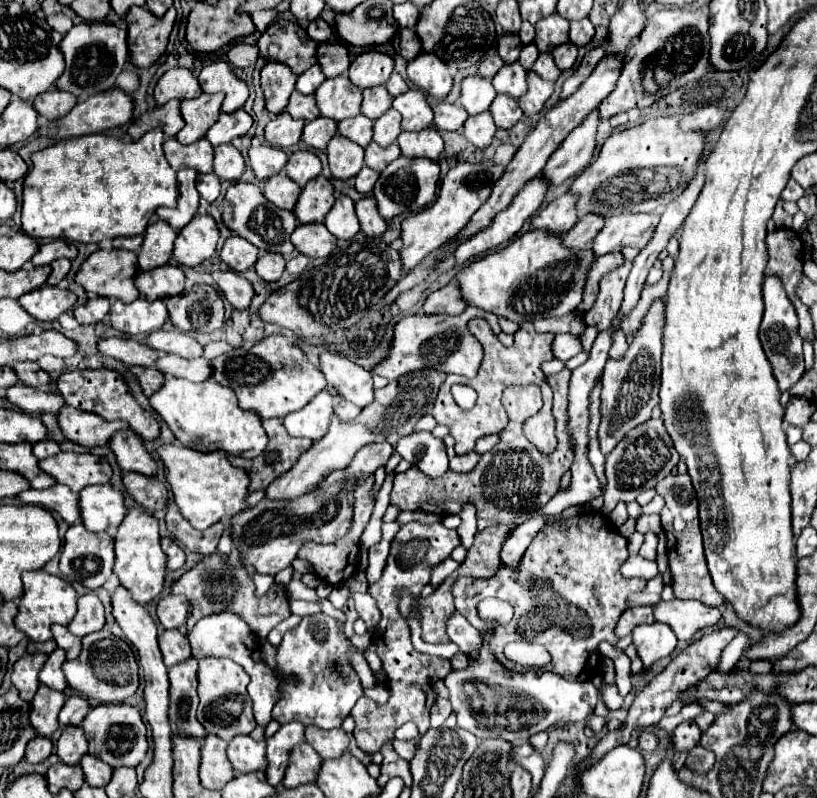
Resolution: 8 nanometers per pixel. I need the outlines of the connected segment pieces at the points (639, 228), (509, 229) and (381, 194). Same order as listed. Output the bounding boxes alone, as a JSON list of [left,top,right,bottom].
[[591,214,659,256],[455,172,549,266],[373,156,439,220]]

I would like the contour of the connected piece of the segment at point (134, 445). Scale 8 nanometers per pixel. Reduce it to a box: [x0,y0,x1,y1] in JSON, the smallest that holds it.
[109,430,157,476]

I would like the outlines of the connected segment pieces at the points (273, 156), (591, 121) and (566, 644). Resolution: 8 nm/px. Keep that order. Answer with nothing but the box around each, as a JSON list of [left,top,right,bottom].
[[249,146,287,180],[545,108,599,184],[451,512,647,680]]

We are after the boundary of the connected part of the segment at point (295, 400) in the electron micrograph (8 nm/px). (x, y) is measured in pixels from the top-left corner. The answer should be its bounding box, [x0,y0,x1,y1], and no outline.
[211,334,327,418]

